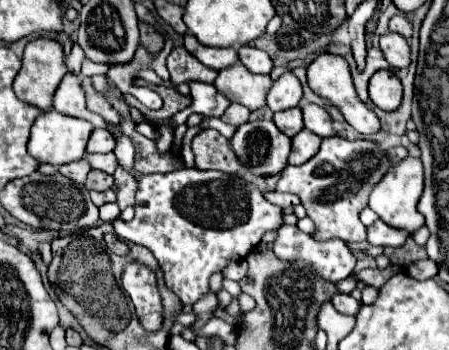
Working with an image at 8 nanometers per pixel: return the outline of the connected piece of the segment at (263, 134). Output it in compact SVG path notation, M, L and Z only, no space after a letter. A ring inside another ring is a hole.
M270 120L242 124L230 144L238 160L256 176L280 174L292 148L290 138Z

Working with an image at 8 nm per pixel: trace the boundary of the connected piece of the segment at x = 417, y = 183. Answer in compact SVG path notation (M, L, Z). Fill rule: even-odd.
M406 156L396 166L392 166L390 172L386 172L386 176L382 176L382 180L374 186L374 192L370 192L368 206L392 228L402 228L402 230L408 230L412 234L424 224L424 216L416 208L416 204L422 196L422 188L424 188L422 162L418 158Z

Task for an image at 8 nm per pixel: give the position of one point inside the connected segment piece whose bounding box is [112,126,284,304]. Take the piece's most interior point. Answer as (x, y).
(194, 221)

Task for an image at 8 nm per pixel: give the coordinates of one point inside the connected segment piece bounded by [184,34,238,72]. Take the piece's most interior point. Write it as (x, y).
(216, 58)

